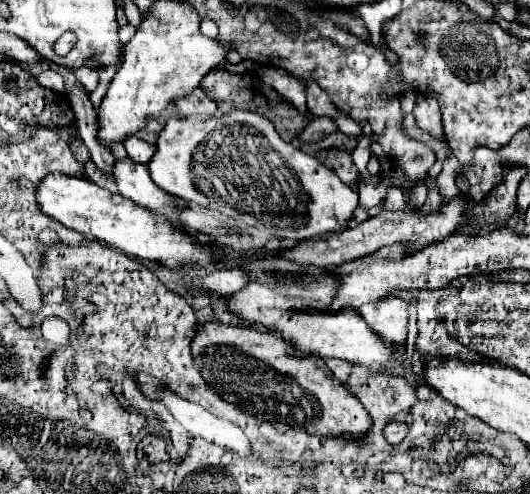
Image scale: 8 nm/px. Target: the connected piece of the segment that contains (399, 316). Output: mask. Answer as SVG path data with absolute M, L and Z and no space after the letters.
M389 297L375 303L373 311L361 311L361 317L371 329L375 329L375 333L379 333L379 337L383 337L383 341L391 341L391 345L405 345L409 321L405 301Z

